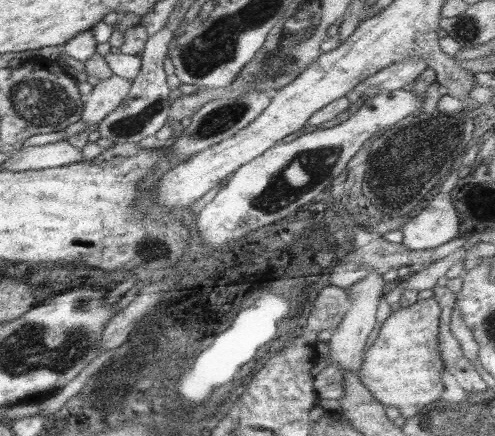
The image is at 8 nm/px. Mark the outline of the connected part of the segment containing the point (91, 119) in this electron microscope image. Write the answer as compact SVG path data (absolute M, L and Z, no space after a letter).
M111 73L107 78L92 86L88 99L84 102L80 119L89 125L97 125L107 114L115 110L127 96L132 80Z

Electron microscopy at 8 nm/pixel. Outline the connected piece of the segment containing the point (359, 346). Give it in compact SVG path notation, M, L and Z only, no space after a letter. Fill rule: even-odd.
M371 272L345 289L350 306L326 343L329 347L329 359L349 372L357 374L360 364L363 362L365 354L363 345L375 326L375 309L379 304L379 299L384 297L383 286L385 283L381 274Z

